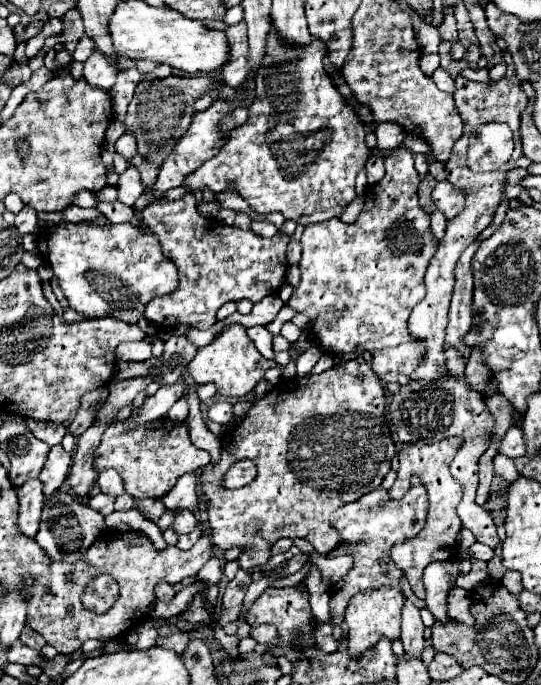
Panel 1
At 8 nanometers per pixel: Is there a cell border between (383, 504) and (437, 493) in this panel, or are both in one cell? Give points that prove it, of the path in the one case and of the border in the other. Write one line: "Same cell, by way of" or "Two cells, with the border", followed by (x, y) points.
Two cells, with the border (388, 490), (389, 495), (394, 500), (401, 500), (411, 488), (411, 481), (415, 477), (420, 478), (427, 488), (429, 500), (427, 522), (425, 524)

